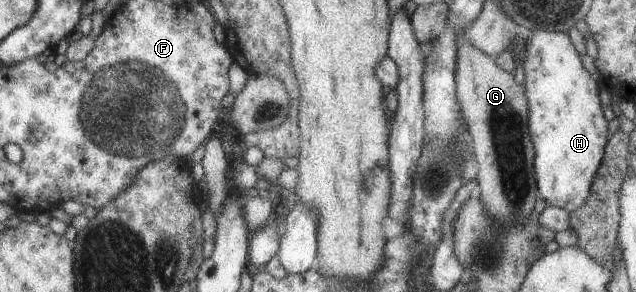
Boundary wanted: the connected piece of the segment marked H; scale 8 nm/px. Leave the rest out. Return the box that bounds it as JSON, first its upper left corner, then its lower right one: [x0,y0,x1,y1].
[521,30,610,215]

